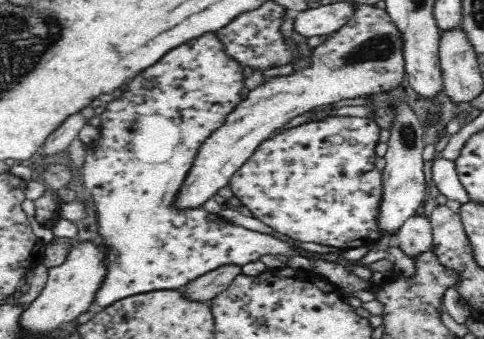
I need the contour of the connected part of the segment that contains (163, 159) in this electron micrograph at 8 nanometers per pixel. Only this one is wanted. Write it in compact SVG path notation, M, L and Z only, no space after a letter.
M213 32L205 33L196 39L191 39L190 41L178 45L175 49L171 49L171 51L168 51L161 58L162 59L159 59L154 65L147 67L127 83L129 91L125 91L119 99L114 99L105 105L105 112L100 114L100 137L97 141L86 146L85 163L81 171L84 179L84 187L86 187L87 191L90 191L90 195L94 201L94 207L97 209L96 221L98 222L98 233L101 236L102 242L110 247L110 252L106 259L106 261L108 261L107 279L105 279L101 289L95 296L94 303L103 308L119 301L119 299L132 295L139 295L139 293L149 293L149 291L159 291L159 289L177 290L177 287L183 287L185 283L189 283L193 281L193 279L201 278L203 275L210 273L210 271L213 271L218 267L233 264L242 268L243 265L247 265L247 263L251 263L251 261L259 261L264 255L283 256L287 258L305 256L305 258L311 260L310 273L318 276L321 280L325 281L327 285L333 285L336 289L341 292L343 291L344 293L352 294L355 293L355 291L372 292L375 282L372 280L367 282L367 280L363 280L361 277L353 275L349 269L345 269L345 267L337 261L325 261L323 257L315 255L314 252L306 251L295 245L285 243L285 241L281 241L281 239L278 239L275 235L269 235L249 230L242 226L237 226L222 217L216 216L214 213L206 212L202 207L194 210L179 210L173 206L177 191L179 191L181 183L183 183L185 177L187 177L187 173L189 173L189 170L193 167L199 148L203 143L206 143L207 139L209 139L215 131L218 131L219 127L226 122L227 116L242 102L241 89L244 87L246 77L243 74L243 67L241 67L239 63L231 60L229 56L223 52L223 42L220 42Z

